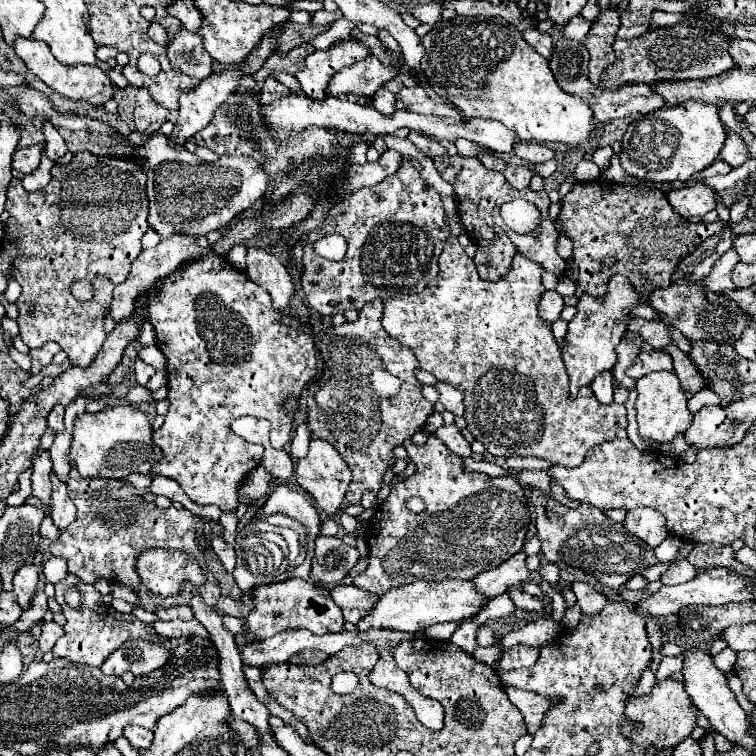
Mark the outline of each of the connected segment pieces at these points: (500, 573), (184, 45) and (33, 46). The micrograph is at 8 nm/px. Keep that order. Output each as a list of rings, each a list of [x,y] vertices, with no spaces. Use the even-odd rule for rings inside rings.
[[[525,553],[513,555],[513,559],[507,559],[501,563],[501,567],[495,567],[493,571],[485,571],[473,579],[473,585],[481,595],[487,599],[493,599],[497,595],[503,595],[509,587],[519,585],[529,579],[529,569],[525,567]]]
[[[181,31],[173,43],[167,47],[167,57],[175,67],[181,69],[181,73],[205,79],[211,75],[211,55],[205,51],[201,43],[201,35]]]
[[[17,37],[15,43],[13,43],[13,49],[23,59],[23,63],[27,65],[29,71],[33,71],[39,79],[43,79],[49,87],[53,87],[63,97],[83,99],[83,101],[87,101],[91,105],[103,105],[105,101],[109,101],[113,97],[113,85],[111,85],[109,77],[105,75],[105,71],[101,67],[97,67],[97,65],[75,65],[75,67],[63,65],[51,55],[49,47],[43,41],[25,39],[25,37]]]

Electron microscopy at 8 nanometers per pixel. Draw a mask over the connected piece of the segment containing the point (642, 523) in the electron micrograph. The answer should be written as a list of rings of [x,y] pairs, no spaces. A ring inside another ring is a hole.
[[[639,507],[627,513],[625,529],[645,541],[649,547],[657,547],[663,543],[663,539],[669,535],[665,527],[665,517],[649,507]]]

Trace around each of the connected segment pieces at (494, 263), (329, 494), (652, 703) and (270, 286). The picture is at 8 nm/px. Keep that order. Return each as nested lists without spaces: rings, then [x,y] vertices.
[[[491,225],[495,231],[495,239],[477,241],[477,253],[475,253],[475,265],[483,281],[499,281],[501,275],[507,273],[511,267],[511,261],[517,253],[517,247],[513,247],[511,239],[499,225]]]
[[[311,437],[307,457],[297,461],[297,465],[295,465],[295,481],[299,487],[303,487],[315,499],[317,507],[323,513],[335,517],[343,509],[343,499],[345,499],[345,491],[351,481],[351,471],[349,471],[347,463],[341,459],[341,455],[327,441]]]
[[[671,679],[657,683],[653,687],[651,695],[629,701],[625,705],[625,717],[633,725],[641,725],[641,727],[633,727],[633,731],[629,733],[629,741],[637,743],[641,747],[653,747],[657,751],[673,749],[677,743],[681,743],[685,737],[689,737],[689,733],[695,727],[695,707],[689,701],[689,695],[685,693],[683,683],[677,683]]]
[[[247,247],[247,269],[245,273],[249,275],[249,279],[253,283],[257,283],[259,287],[263,287],[265,291],[269,291],[269,295],[273,297],[273,307],[283,311],[283,323],[285,325],[295,325],[297,319],[289,317],[289,301],[291,295],[295,293],[295,285],[291,281],[289,271],[285,269],[285,265],[273,257],[271,253],[257,249],[257,247]]]

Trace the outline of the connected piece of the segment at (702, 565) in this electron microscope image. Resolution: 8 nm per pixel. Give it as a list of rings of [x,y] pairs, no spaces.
[[[699,543],[687,557],[687,561],[697,569],[697,571],[705,571],[711,567],[727,567],[733,569],[745,577],[753,577],[755,571],[749,569],[747,565],[739,563],[735,559],[735,553],[731,549],[731,545],[715,545],[715,543]]]

